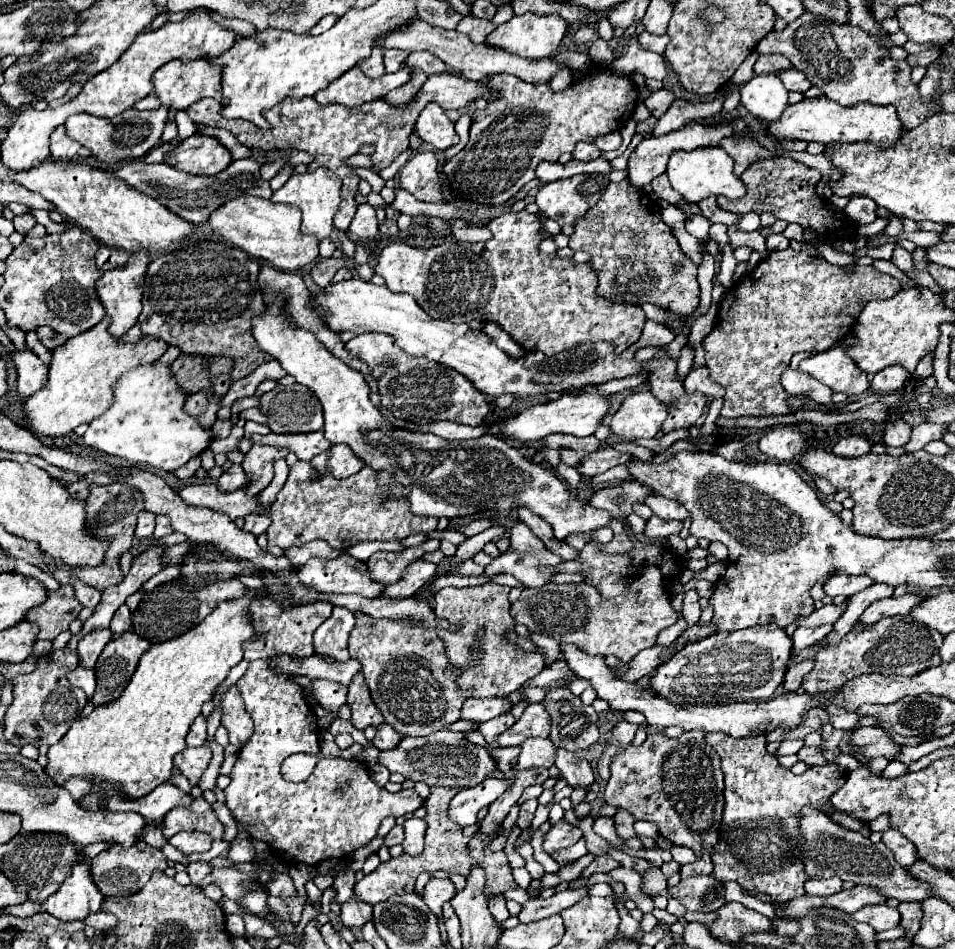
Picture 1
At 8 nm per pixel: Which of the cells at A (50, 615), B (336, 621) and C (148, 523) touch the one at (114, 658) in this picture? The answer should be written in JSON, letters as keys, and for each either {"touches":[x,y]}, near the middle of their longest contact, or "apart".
{"A":"apart","B":"apart","C":"apart"}

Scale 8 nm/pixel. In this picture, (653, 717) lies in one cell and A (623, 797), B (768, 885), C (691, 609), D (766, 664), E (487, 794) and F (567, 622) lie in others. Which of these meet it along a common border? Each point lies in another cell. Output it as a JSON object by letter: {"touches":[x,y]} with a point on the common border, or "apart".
{"A":{"touches":[696,729]},"B":{"touches":[733,736]},"C":"apart","D":{"touches":[705,702]},"E":"apart","F":{"touches":[582,650]}}

